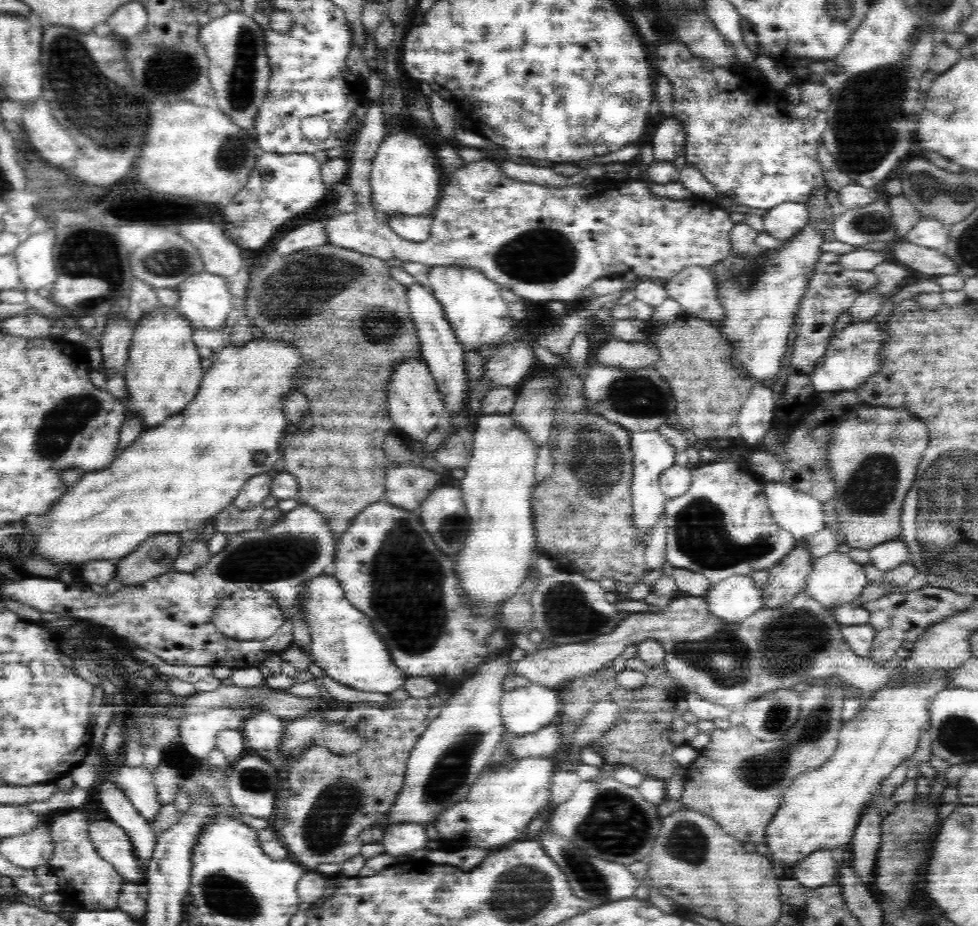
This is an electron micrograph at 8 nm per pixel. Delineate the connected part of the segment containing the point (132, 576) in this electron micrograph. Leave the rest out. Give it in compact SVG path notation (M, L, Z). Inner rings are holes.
M154 534L144 540L136 552L116 562L115 580L123 587L137 587L154 577L175 570L175 561L182 552L180 534Z

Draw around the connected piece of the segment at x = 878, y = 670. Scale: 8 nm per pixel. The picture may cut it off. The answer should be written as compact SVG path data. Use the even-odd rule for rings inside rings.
M804 592L796 594L792 600L786 602L784 605L776 606L776 608L764 607L762 609L758 609L756 612L753 612L750 616L748 616L748 618L745 618L743 621L737 623L728 623L716 615L708 614L708 612L706 612L706 598L704 598L704 596L688 596L685 594L680 595L682 595L682 598L680 598L680 600L676 600L676 602L672 604L672 608L670 608L666 614L650 614L650 612L640 612L640 614L630 613L617 623L616 628L613 628L611 633L603 633L600 636L593 637L592 640L584 641L583 643L565 644L549 649L542 649L530 657L525 657L524 660L518 660L518 662L510 663L510 671L515 673L516 676L524 676L524 678L527 678L530 683L547 685L548 688L556 689L564 686L564 684L567 684L568 682L573 681L577 677L591 675L598 669L604 668L605 665L611 665L613 660L615 660L619 655L622 655L624 648L626 648L628 644L638 644L639 642L642 642L642 640L652 639L657 640L657 642L664 647L664 664L666 664L667 670L671 677L676 679L679 687L685 687L688 692L694 692L698 694L698 696L708 698L708 700L712 700L712 702L716 702L716 704L722 704L722 706L728 706L728 698L732 698L732 700L736 698L736 702L744 702L744 700L748 700L746 696L750 696L750 694L752 694L752 696L762 696L764 692L770 692L770 690L778 690L778 688L792 688L794 684L804 682L806 678L835 677L836 679L842 679L848 685L855 686L856 688L862 690L866 698L872 697L876 694L876 692L882 691L886 686L890 686L891 683L911 682L912 680L912 676L907 673L907 669L904 669L902 660L895 658L894 660L886 662L876 662L872 661L868 657L860 657L856 655L850 646L848 646L848 643L844 640L843 632L840 631L843 624L837 621L835 615L828 611L828 608L824 607L824 605L822 605L819 601L816 601ZM736 684L744 684L744 688L746 688L746 692L748 692L748 694L736 692Z

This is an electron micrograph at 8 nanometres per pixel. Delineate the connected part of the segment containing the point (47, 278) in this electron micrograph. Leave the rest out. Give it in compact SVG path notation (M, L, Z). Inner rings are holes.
M54 226L44 232L32 232L31 235L22 237L21 243L13 252L20 277L18 289L37 292L39 288L52 287L57 277L52 252L58 242Z

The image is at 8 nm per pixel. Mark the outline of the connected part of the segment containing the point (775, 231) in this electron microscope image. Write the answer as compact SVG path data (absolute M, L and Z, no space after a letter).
M786 202L767 209L762 217L763 230L772 236L788 240L812 224L812 207L808 203Z

